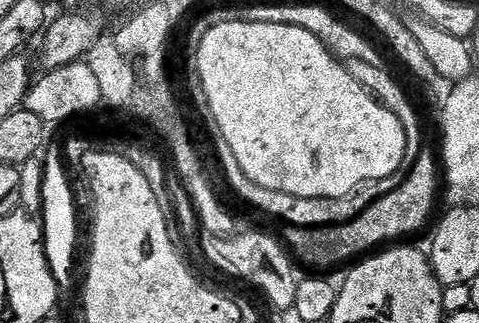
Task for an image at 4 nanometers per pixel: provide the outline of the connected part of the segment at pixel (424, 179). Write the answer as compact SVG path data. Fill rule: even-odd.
M423 148L420 156L405 171L406 179L402 183L391 185L384 196L380 196L368 208L364 208L352 220L338 222L334 226L292 226L287 225L285 245L289 253L299 263L311 266L314 272L330 272L333 266L341 262L353 263L387 244L406 240L409 234L422 230L430 213L434 210L434 201L440 198L440 158L430 148Z

